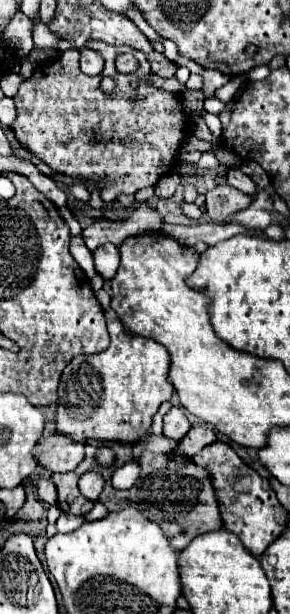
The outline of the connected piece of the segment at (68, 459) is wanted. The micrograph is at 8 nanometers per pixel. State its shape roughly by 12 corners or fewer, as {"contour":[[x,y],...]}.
{"contour":[[52,433],[36,457],[50,473],[74,471],[84,443]]}

